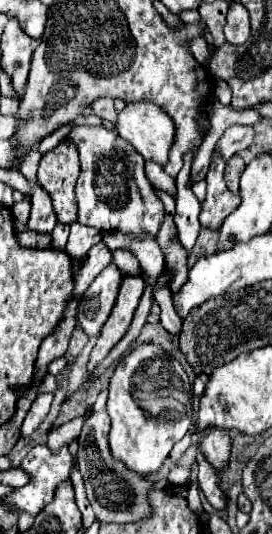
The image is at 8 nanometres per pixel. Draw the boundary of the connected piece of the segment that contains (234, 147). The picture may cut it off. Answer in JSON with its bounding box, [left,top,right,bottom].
[214,124,254,160]

